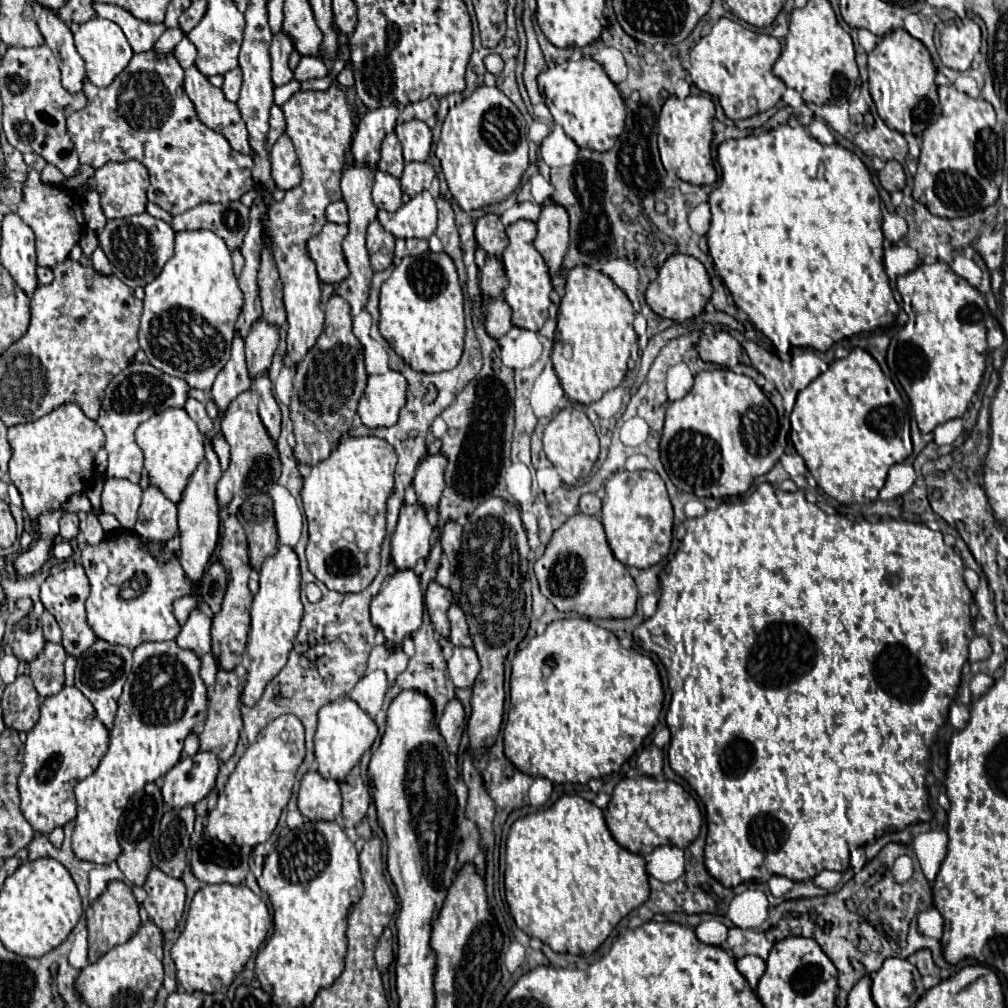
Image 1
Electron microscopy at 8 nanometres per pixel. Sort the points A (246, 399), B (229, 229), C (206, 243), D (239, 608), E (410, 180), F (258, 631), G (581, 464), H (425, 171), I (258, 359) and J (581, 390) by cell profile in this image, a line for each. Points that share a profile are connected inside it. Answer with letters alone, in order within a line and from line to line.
A
B
C
D
E H
F
G
I
J

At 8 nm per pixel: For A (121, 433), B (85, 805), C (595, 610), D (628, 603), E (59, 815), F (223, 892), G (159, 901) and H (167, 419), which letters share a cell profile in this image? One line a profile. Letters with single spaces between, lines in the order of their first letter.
A
B
C D
E
F
G
H

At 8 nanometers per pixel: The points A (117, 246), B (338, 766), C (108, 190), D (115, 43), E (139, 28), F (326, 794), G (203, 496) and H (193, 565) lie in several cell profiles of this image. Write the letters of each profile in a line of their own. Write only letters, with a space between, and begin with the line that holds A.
A
B
C
D
E
F
G H

